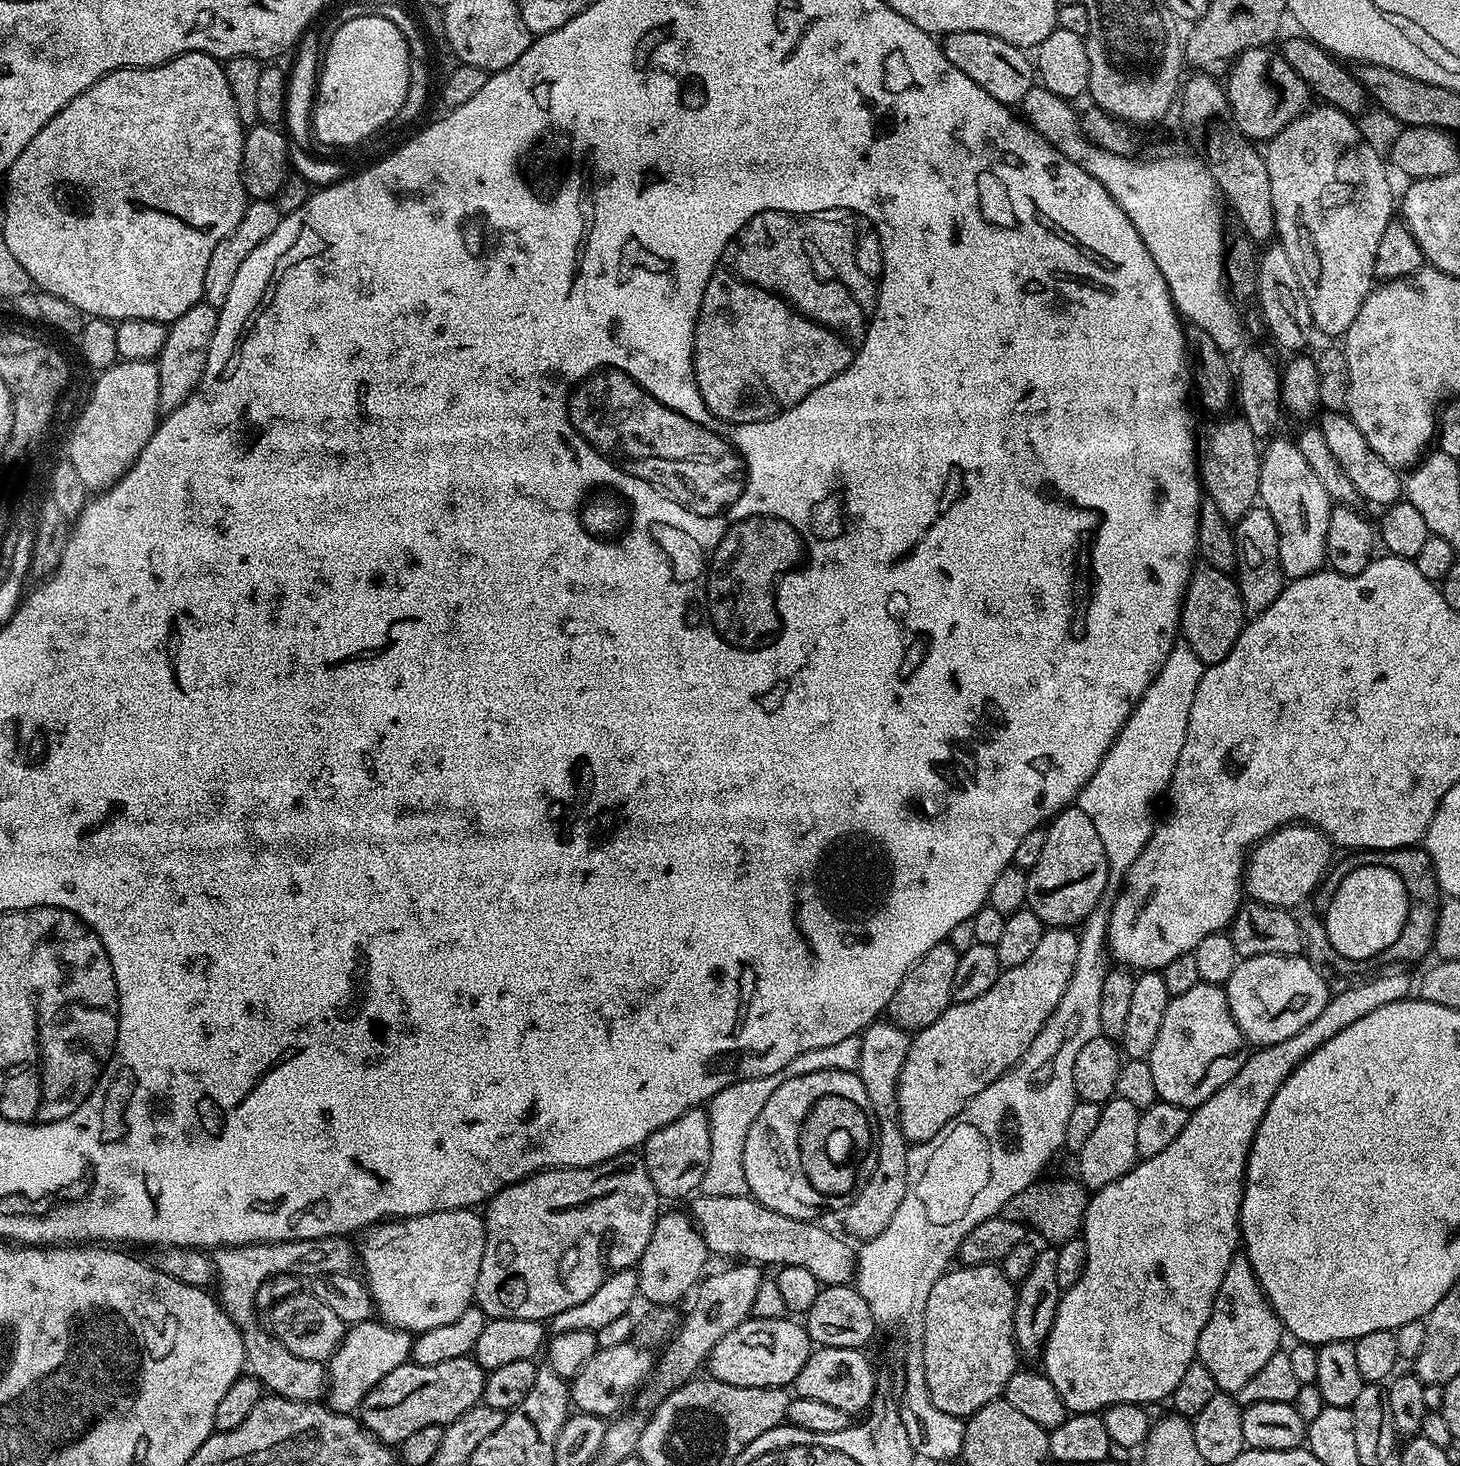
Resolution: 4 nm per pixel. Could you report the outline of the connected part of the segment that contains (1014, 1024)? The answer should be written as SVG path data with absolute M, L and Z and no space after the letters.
M1048 928L1030 958L1022 966L1003 969L998 982L982 998L949 1004L935 1022L911 1037L896 1091L900 1129L909 1142L921 1144L934 1138L990 1082L1009 1072L1024 1057L1030 1042L1034 1042L1058 1002L1062 1002L1062 994L1066 994L1079 941L1071 928Z

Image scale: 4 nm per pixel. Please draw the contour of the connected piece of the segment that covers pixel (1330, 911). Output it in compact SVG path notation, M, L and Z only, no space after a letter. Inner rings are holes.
M1366 865L1354 870L1342 879L1342 884L1322 912L1329 946L1348 960L1371 961L1393 945L1402 932L1408 905L1406 886L1402 886L1402 878L1394 870L1382 865Z

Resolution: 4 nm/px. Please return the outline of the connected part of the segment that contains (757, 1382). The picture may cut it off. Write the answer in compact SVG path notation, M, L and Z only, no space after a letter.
M749 1318L738 1326L734 1326L734 1330L730 1330L730 1334L726 1334L726 1338L722 1338L722 1342L718 1342L718 1346L714 1346L714 1350L707 1358L706 1368L712 1371L709 1372L711 1379L743 1388L784 1388L791 1385L798 1378L802 1366L806 1366L806 1362L814 1350L814 1343L808 1336L808 1331L803 1323L795 1324L794 1321L788 1319L792 1318L778 1320Z

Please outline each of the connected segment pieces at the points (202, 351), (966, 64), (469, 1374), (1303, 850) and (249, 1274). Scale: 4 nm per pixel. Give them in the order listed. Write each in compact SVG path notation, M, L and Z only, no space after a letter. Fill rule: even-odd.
M201 302L190 306L186 314L168 325L166 346L162 346L158 357L158 398L161 413L167 414L182 406L182 402L186 402L190 394L194 394L199 388L219 317L220 313L213 304Z
M978 30L950 32L943 37L942 47L946 54L946 62L950 62L950 66L958 66L958 70L962 70L962 74L966 74L970 82L986 90L986 94L990 94L990 98L994 98L1000 104L1019 105L1020 100L1026 98L1028 91L1034 87L1034 64L1029 53L1018 46L1010 46L1010 42L1002 42L1002 38L994 38L994 34L982 34Z
M471 1355L454 1358L450 1362L438 1362L434 1366L422 1366L411 1362L390 1370L358 1409L363 1427L389 1446L398 1446L410 1434L422 1430L422 1426L452 1426L466 1410L481 1403L484 1394L486 1372Z
M1302 822L1276 829L1253 845L1245 863L1245 893L1255 903L1290 910L1314 894L1324 878L1331 858L1331 843L1323 832Z
M327 1236L326 1238L318 1238L317 1240L287 1240L286 1242L274 1242L273 1244L247 1244L241 1248L218 1248L214 1252L214 1272L218 1277L218 1284L220 1280L220 1292L218 1291L218 1299L220 1301L220 1307L223 1308L224 1313L230 1318L230 1322L234 1322L234 1326L242 1334L242 1342L244 1343L244 1362L247 1371L260 1383L271 1395L281 1396L287 1400L302 1400L305 1402L320 1402L325 1399L328 1390L328 1369L321 1361L318 1360L307 1360L306 1358L298 1358L298 1354L290 1354L290 1350L286 1350L286 1346L280 1340L277 1340L272 1335L271 1331L265 1330L264 1332L260 1329L260 1324L256 1321L258 1317L258 1311L254 1304L254 1296L258 1293L258 1288L266 1282L267 1279L272 1279L276 1275L294 1275L299 1278L306 1278L306 1276L312 1276L311 1278L319 1278L321 1276L329 1276L330 1274L342 1274L343 1272L352 1272L354 1266L358 1260L358 1252L354 1247L352 1248L353 1241L351 1239L342 1236Z

